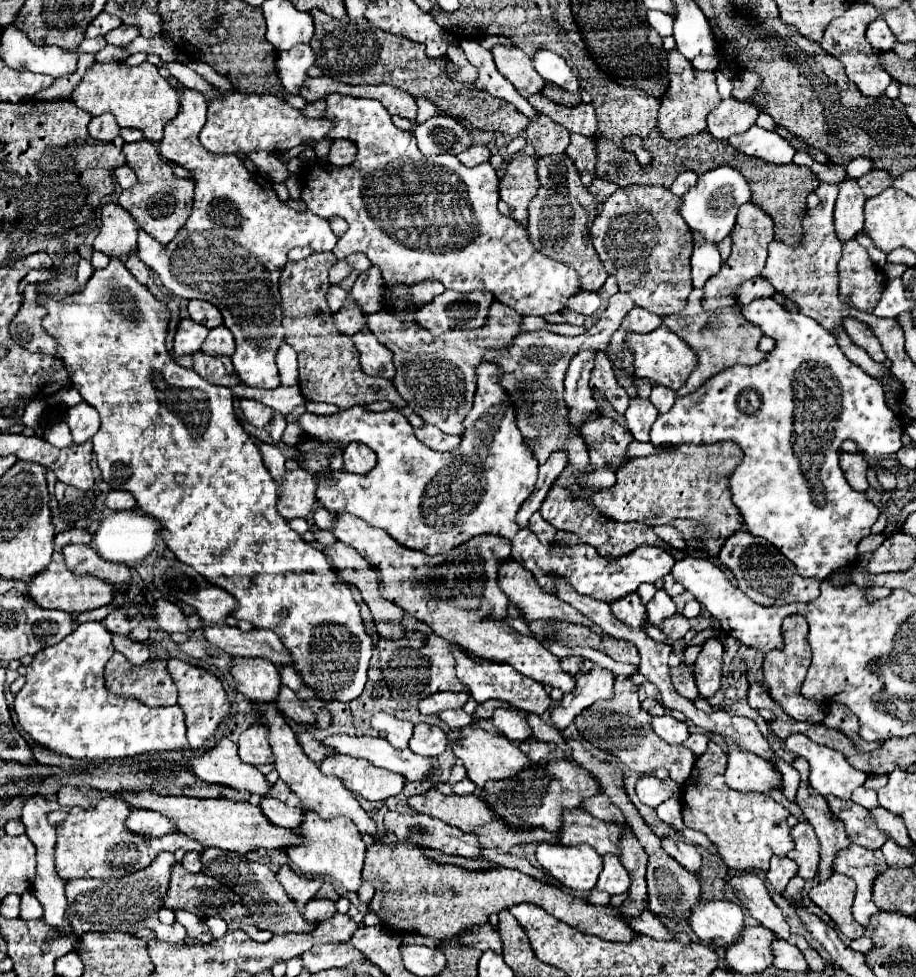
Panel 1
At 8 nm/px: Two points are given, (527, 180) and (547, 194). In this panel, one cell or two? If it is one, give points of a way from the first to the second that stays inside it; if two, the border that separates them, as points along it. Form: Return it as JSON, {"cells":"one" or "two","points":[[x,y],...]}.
{"cells":"two","points":[[526,227],[528,224],[530,201],[536,196],[539,189],[539,177],[537,174],[539,158]]}

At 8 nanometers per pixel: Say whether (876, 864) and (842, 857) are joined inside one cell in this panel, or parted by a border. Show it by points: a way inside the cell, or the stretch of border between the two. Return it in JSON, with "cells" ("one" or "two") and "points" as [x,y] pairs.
{"cells":"one","points":[[859,861]]}

